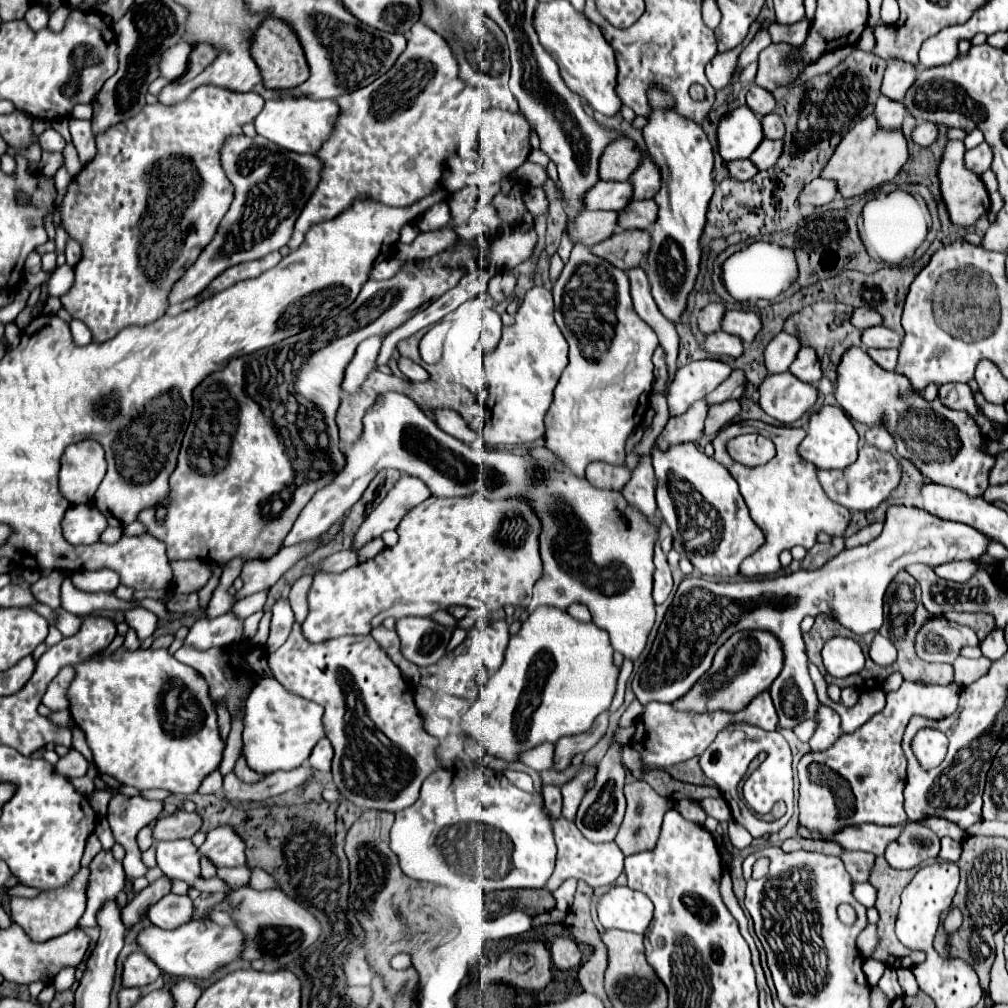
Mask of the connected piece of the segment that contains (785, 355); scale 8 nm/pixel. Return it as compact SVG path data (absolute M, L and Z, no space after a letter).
M785 331L779 333L775 339L771 339L771 343L765 347L765 353L763 353L767 371L771 375L785 373L789 365L793 363L799 349L801 349L801 343L797 343L793 335L785 335Z

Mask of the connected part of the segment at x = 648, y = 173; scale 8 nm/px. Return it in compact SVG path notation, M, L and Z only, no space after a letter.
M647 157L647 159L633 171L633 175L629 177L629 183L631 183L631 187L633 187L633 195L631 195L633 201L653 199L653 195L659 191L659 185L661 185L661 177L659 177L657 165L651 163L651 159Z

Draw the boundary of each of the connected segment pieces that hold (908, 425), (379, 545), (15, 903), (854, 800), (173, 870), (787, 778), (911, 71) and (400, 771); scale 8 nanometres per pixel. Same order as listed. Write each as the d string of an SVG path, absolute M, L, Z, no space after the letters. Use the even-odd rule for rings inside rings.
M849 347L837 367L835 399L839 407L855 421L865 425L887 423L897 443L897 453L911 459L925 479L955 487L969 495L983 495L995 457L983 453L983 435L973 419L963 411L949 411L939 401L925 401L909 387L903 375L881 369L865 349ZM901 425L901 427L899 427Z
M375 539L375 547L363 547L363 549L359 551L359 559L357 559L357 563L363 563L363 561L373 559L373 557L379 555L383 549L385 549L383 541L381 541L381 539Z
M83 867L73 879L59 889L43 891L35 899L23 899L23 897L13 897L9 903L11 909L11 919L29 935L31 941L41 943L53 937L59 937L71 929L77 927L79 917L85 911L85 881L89 877L89 867Z
M903 681L901 687L893 693L887 693L887 705L883 711L873 715L865 725L861 725L853 733L841 733L841 737L825 751L807 753L797 765L799 778L798 811L799 823L817 829L821 833L833 833L847 825L861 825L861 823L875 823L875 825L901 825L907 821L903 811L903 787L905 787L905 769L907 761L901 751L901 737L911 719L911 715L927 715L941 719L951 715L957 709L957 691L959 687L951 683L949 687L941 685L917 685L911 681Z
M191 839L159 841L157 843L159 869L171 879L181 879L197 891L229 893L229 885L223 879L203 879L199 871L199 851Z
M731 723L727 725L717 737L715 741L707 747L707 751L701 755L701 769L705 771L705 775L721 789L723 799L729 803L733 819L737 823L741 823L753 839L761 839L765 833L777 833L785 823L789 821L794 812L794 793L793 793L793 769L792 769L792 752L789 744L784 737L777 731L767 732L751 723ZM759 752L767 753L767 759L759 765L759 769L755 773L751 773L751 777L745 781L743 785L743 799L759 813L765 815L771 811L771 807L777 801L785 801L787 811L783 817L777 821L763 821L759 819L759 815L753 815L753 811L749 811L749 805L745 805L745 801L741 799L737 785L743 779L743 775L747 773L749 763L759 755Z
M889 63L883 75L881 95L893 101L901 101L905 91L913 85L915 77L917 77L917 67L909 67L909 63Z
M293 623L293 631L289 635L289 639L275 651L275 653L269 653L267 655L267 663L269 663L269 669L273 673L273 677L287 689L287 691L293 691L309 701L315 701L323 707L323 729L325 729L325 737L331 741L333 745L333 751L335 751L335 757L333 757L333 781L339 789L339 793L355 803L357 807L361 807L363 811L367 809L381 809L381 811L401 811L409 805L415 803L415 799L419 797L419 789L423 785L423 781L439 767L439 759L437 759L437 749L439 749L439 739L429 735L423 727L423 719L415 707L415 701L413 701L413 689L411 685L405 681L405 677L401 675L401 671L395 667L395 663L387 657L387 653L371 639L371 635L343 635L343 637L335 637L335 639L329 639L329 641L323 641L323 643L309 643L307 639L303 639L303 633L301 633L301 625L299 623Z

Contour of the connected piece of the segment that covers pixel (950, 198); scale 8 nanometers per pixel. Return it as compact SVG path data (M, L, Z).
M947 141L943 155L941 155L941 161L939 161L939 167L937 167L937 177L939 177L941 197L943 197L943 203L947 207L951 223L967 229L967 227L973 227L979 221L979 217L989 211L989 193L987 193L981 177L971 173L965 167L963 155L965 155L963 141Z

